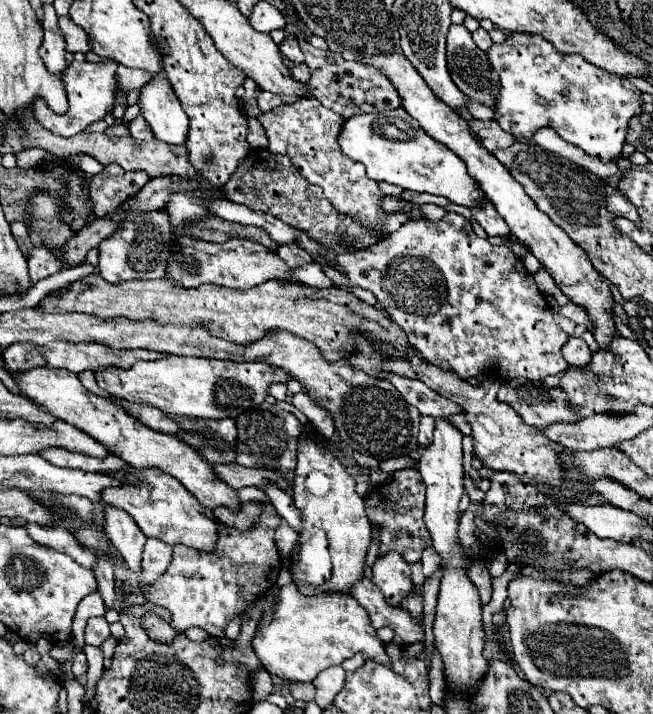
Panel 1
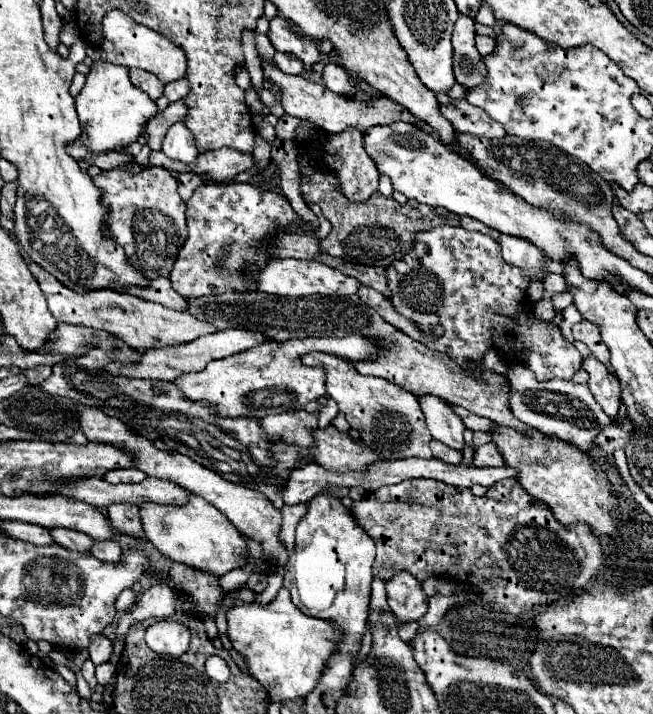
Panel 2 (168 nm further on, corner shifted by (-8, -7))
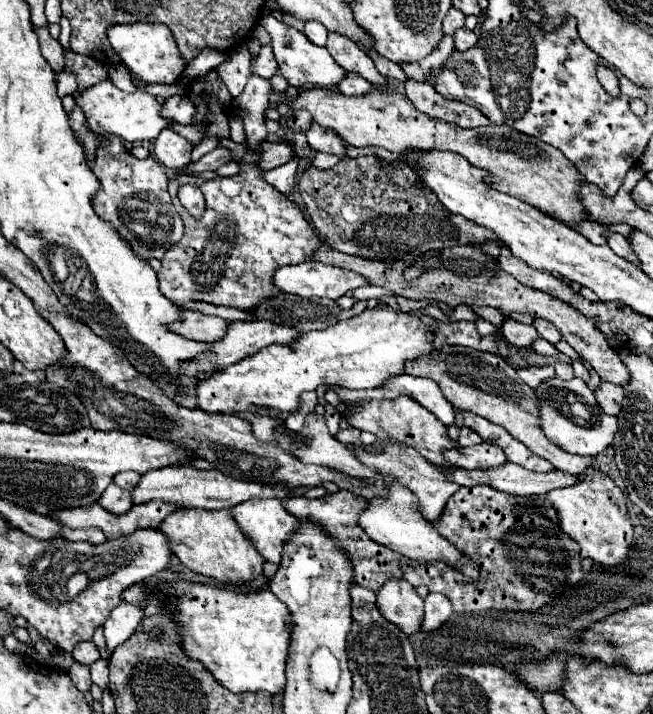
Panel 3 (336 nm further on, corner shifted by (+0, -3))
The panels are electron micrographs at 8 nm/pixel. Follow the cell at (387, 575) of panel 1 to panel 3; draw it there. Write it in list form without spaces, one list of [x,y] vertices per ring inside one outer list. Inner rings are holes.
[[[388,580],[378,592],[378,610],[388,622],[394,622],[404,634],[420,630],[424,620],[424,600],[404,580]]]

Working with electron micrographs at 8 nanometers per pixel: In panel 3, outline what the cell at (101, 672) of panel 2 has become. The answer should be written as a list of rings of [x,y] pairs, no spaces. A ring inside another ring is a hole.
[[[98,660],[96,664],[90,666],[92,670],[92,682],[96,686],[100,686],[102,690],[108,688],[108,662],[106,660]]]

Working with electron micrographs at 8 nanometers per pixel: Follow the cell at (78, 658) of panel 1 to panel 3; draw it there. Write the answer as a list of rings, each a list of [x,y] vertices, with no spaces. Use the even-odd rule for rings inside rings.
[[[74,662],[68,670],[74,686],[80,690],[80,692],[88,692],[90,686],[92,686],[90,668],[88,666],[80,666],[78,662]]]

